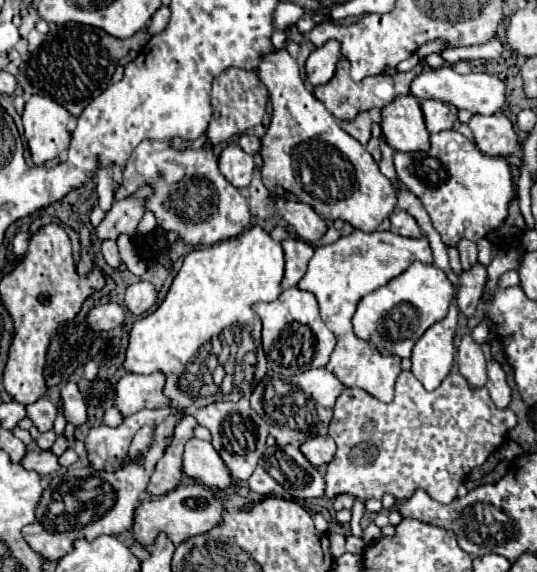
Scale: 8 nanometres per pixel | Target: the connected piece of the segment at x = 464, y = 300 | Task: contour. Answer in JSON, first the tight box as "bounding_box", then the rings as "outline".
{"bounding_box":[457,265,487,317],"outline":[[[475,265],[469,271],[463,271],[459,275],[459,287],[457,287],[457,307],[465,317],[471,317],[477,309],[477,303],[483,295],[483,287],[487,281],[487,271],[483,265]]]}

